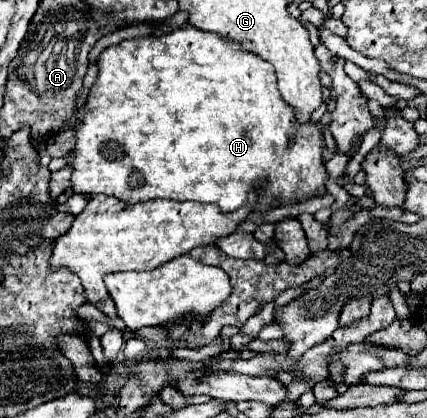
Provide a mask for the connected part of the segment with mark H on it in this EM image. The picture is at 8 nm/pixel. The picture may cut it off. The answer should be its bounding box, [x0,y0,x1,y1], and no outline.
[68,27,326,213]

